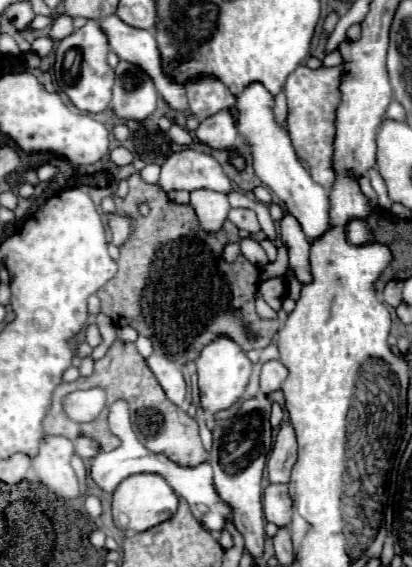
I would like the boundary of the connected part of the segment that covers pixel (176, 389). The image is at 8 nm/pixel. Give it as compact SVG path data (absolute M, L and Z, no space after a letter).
M156 352L146 360L146 364L152 370L152 374L156 376L156 380L160 382L168 400L172 400L176 406L182 406L184 396L186 396L186 384L184 384L180 366L172 364L172 360L168 360L166 356L160 356Z

